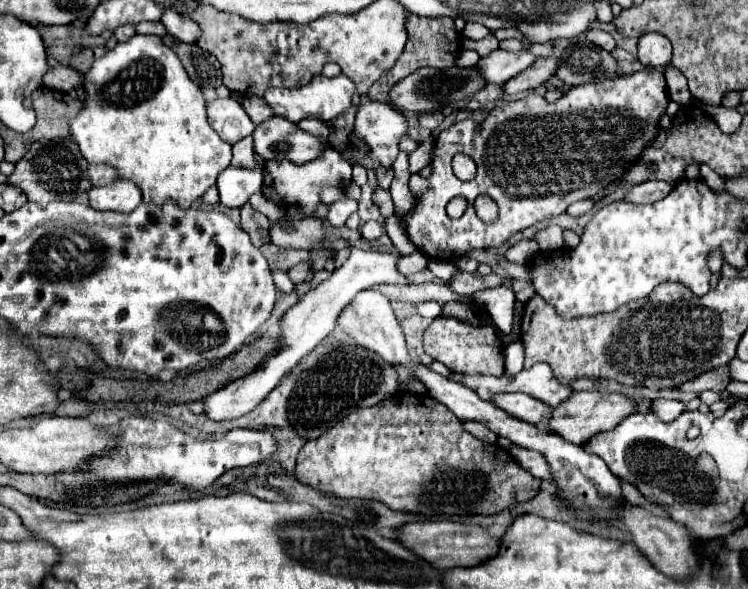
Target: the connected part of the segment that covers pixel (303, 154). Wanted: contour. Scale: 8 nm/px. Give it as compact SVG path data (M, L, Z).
M277 116L261 122L253 130L253 150L263 160L287 158L295 164L305 164L315 160L323 148L329 146L327 140L315 138L303 132L297 124Z

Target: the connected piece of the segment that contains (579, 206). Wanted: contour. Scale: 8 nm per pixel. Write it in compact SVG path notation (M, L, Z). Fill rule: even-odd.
M579 200L579 202L573 202L569 208L567 208L567 214L569 216L583 216L583 214L587 214L591 208L595 206L595 202L591 200Z

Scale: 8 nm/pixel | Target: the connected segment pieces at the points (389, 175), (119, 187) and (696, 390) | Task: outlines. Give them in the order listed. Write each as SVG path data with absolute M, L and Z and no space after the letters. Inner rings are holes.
M378 167L376 170L376 176L379 182L379 185L384 188L385 190L389 190L391 185L391 181L394 177L393 170L391 168L387 169L385 167ZM389 171L389 172L386 172Z
M115 180L109 186L91 188L89 204L95 210L113 210L129 214L141 204L141 190L129 180Z
M721 366L717 370L709 370L689 382L685 382L683 386L679 386L679 390L683 392L693 392L693 394L701 394L703 390L713 390L713 392L721 392L727 388L727 384L731 382L729 376L729 366Z

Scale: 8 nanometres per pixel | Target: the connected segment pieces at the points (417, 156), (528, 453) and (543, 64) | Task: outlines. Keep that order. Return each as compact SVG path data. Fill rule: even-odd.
M434 139L420 143L419 147L409 154L409 170L411 174L419 173L425 166L431 163L433 157Z
M511 446L511 454L513 458L525 468L529 470L535 478L543 480L543 482L549 482L549 484L555 484L553 482L553 474L549 470L549 462L545 462L545 456L541 456L539 452L535 450L527 450L527 448L521 448L521 446Z
M537 58L533 66L529 66L525 72L521 72L517 78L511 78L505 82L505 92L507 94L517 94L523 90L533 90L541 84L545 84L551 76L555 76L559 68L559 58Z

